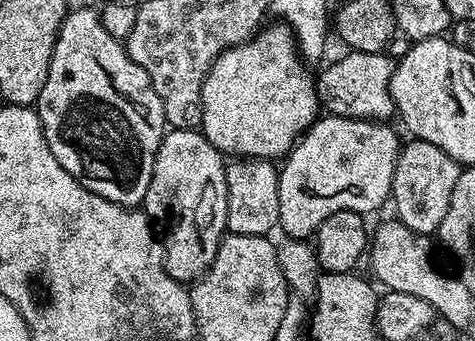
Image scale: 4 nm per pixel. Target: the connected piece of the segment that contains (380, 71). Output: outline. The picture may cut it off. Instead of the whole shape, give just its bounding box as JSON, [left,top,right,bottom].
[316,52,395,121]

